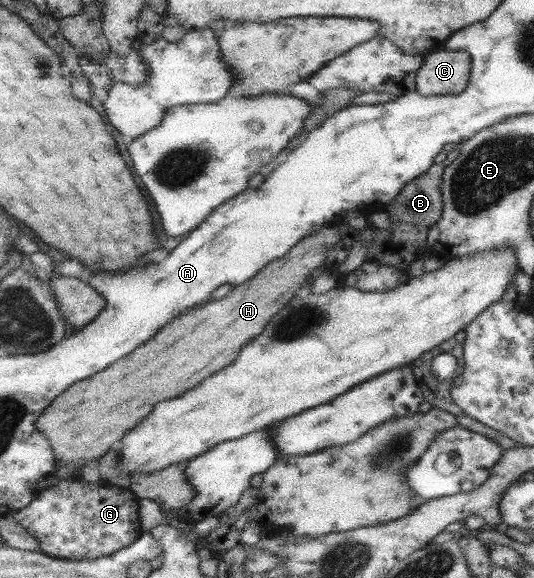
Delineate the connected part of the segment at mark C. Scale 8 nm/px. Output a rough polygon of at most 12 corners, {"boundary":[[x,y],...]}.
{"boundary":[[467,51],[427,53],[414,76],[421,96],[457,95]]}

